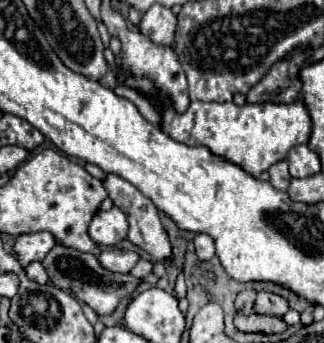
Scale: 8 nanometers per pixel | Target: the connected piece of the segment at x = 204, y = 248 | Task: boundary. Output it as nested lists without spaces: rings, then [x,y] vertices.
[[[196,235],[194,237],[194,249],[200,261],[208,261],[214,257],[214,241],[210,235]]]

